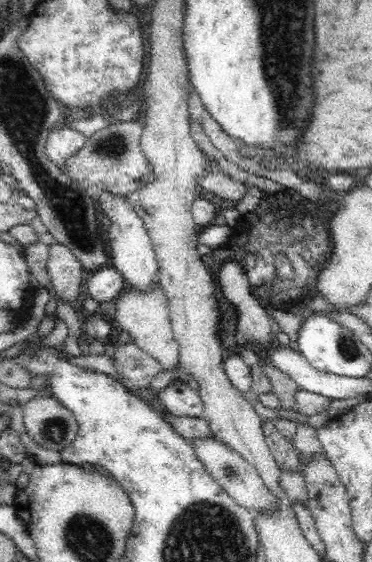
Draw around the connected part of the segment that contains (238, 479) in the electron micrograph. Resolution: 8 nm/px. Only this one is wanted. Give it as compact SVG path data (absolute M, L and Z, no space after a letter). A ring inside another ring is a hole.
M207 437L205 439L193 439L189 442L199 461L202 461L203 465L206 465L207 472L230 494L235 503L250 509L254 513L272 509L276 497L273 497L272 493L268 491L267 486L256 472L255 467L249 464L248 461L245 461L232 447L222 444L216 439L211 440Z

